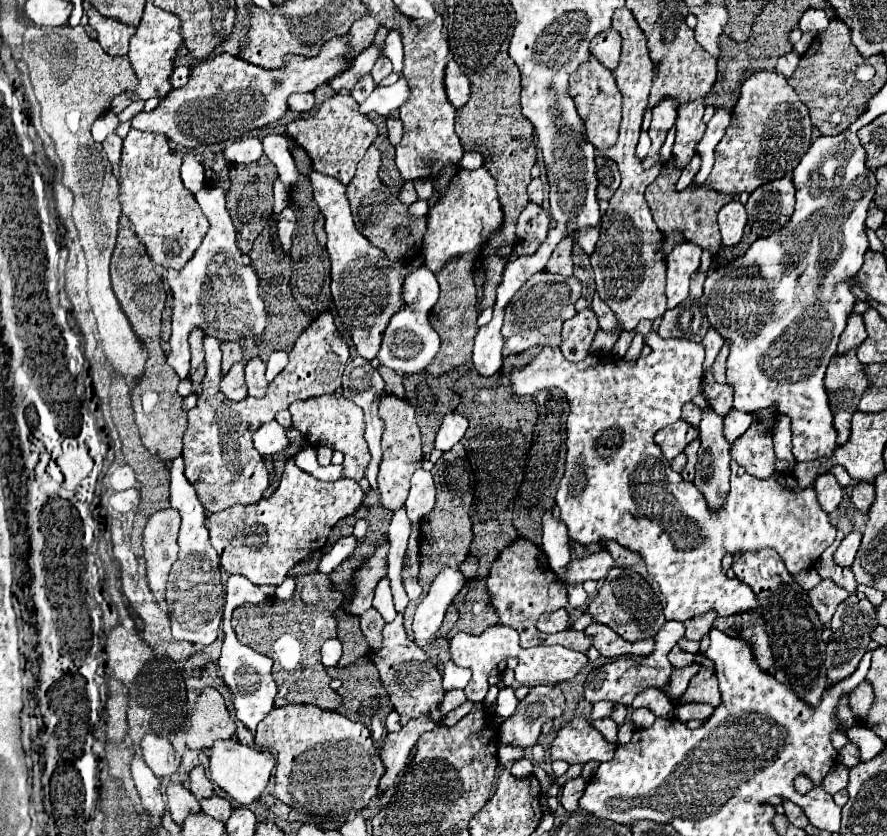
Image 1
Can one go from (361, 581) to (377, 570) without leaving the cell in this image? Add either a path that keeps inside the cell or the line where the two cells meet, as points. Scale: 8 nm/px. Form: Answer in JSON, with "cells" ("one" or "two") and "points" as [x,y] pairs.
{"cells":"one","points":[[369,577]]}

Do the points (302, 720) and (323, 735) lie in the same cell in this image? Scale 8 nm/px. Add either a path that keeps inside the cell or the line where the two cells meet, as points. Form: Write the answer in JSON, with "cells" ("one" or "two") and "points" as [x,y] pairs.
{"cells":"one","points":[[308,735]]}

